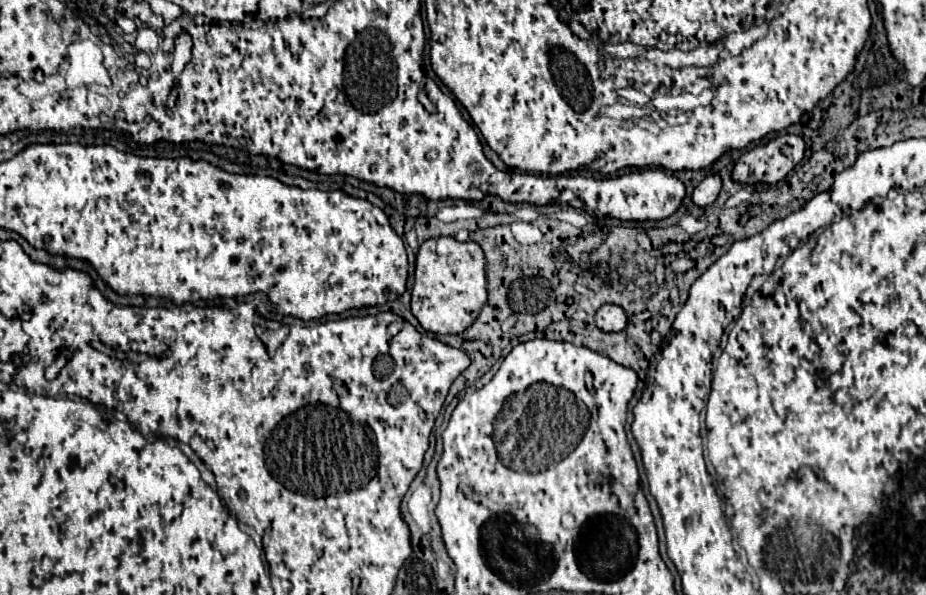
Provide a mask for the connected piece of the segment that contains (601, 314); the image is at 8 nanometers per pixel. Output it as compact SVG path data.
M603 304L595 312L595 324L603 332L621 332L627 326L625 310L615 304Z

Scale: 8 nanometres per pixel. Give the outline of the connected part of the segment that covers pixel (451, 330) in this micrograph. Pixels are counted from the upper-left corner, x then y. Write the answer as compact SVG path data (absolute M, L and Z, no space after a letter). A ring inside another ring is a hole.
M441 236L421 244L415 266L415 286L411 294L411 310L419 324L435 334L461 334L475 322L487 302L485 256L479 244Z

